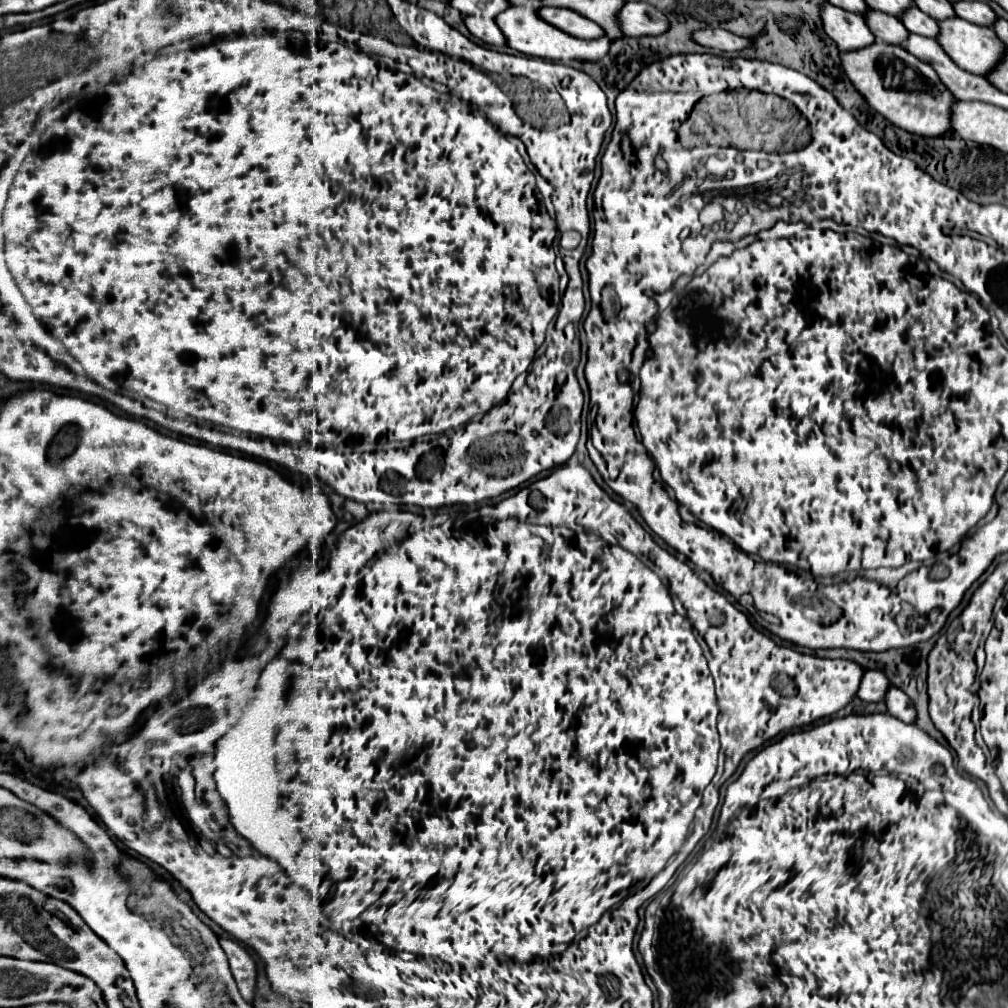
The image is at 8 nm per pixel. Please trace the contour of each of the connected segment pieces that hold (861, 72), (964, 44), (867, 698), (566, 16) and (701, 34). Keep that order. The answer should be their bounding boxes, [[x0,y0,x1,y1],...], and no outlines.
[[841,40,955,136],[937,16,1005,76],[857,670,889,702],[539,8,603,38],[691,28,751,52]]

